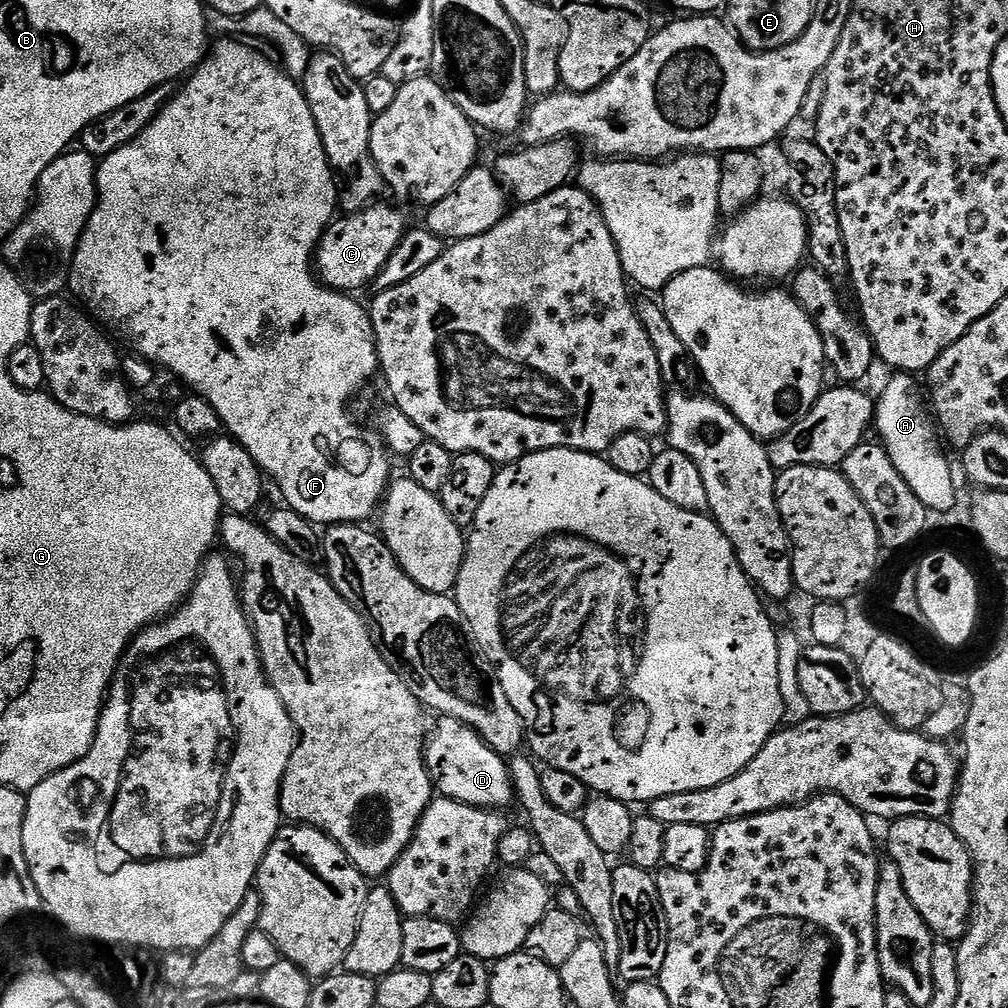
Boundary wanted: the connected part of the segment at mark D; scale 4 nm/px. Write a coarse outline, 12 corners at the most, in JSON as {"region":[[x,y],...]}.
{"region":[[440,716],[424,754],[435,791],[507,809],[505,757]]}

